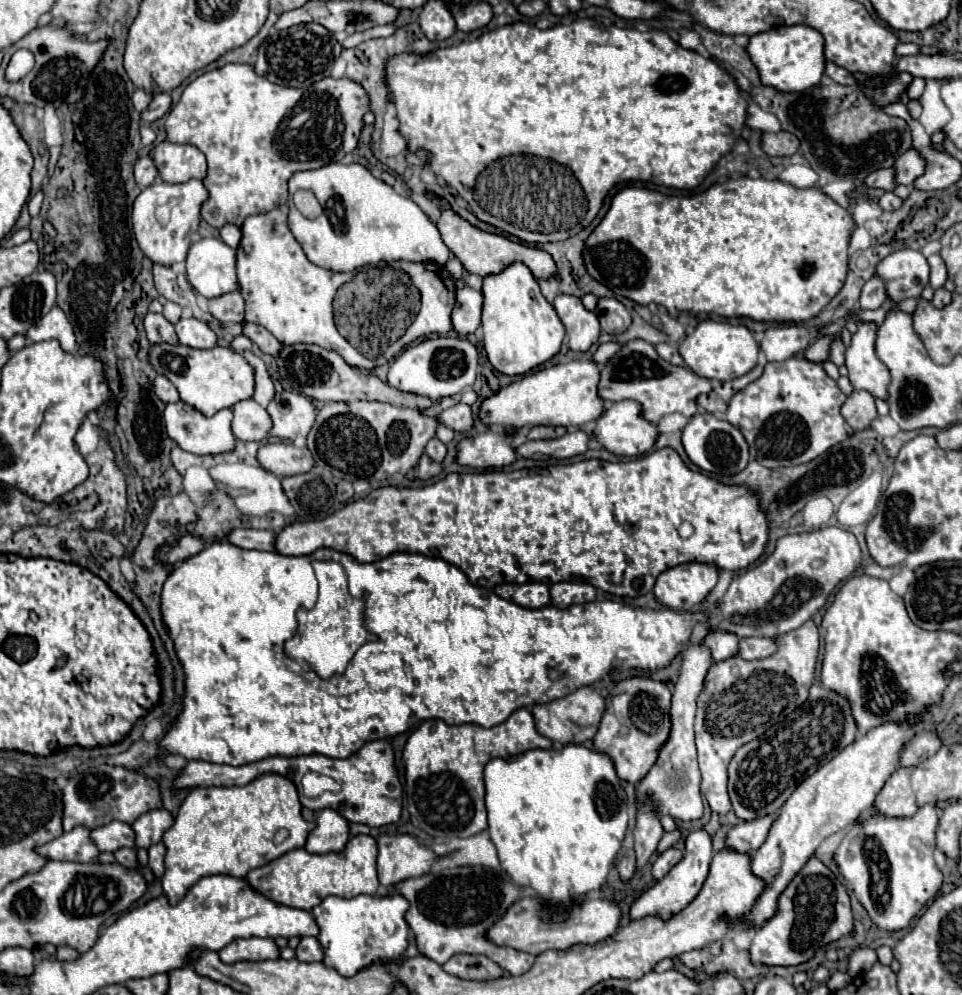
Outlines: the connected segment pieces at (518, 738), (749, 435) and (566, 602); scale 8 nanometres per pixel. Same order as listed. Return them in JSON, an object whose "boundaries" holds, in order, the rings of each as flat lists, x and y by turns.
{"boundaries":[[[527,708,515,710,505,722,483,728,477,724,455,724,449,726,443,720,425,720,421,726,409,736,403,748,403,764,405,764,405,796,407,796,407,810,411,814,411,822,429,834,431,838,467,838,479,834,487,828,487,810,485,810,485,786,483,786,483,766,487,760,501,756,513,756,515,752,527,752,531,748,551,748,553,742,541,736,535,730,533,716]],[[787,358,783,362,767,362,763,368,763,374,731,398,727,408,727,420,743,432,749,444,751,460,757,460,767,468,797,466,797,464,811,462,813,458,817,458,819,454,823,454,825,450,829,450,831,446,847,438,845,420,839,412,839,408,843,406,843,400,845,400,845,394,839,390,837,382,825,374,821,364,809,362,805,358,803,360]],[[557,582,551,586,551,606,569,608,571,604,585,604,597,598,595,586,587,582]]]}

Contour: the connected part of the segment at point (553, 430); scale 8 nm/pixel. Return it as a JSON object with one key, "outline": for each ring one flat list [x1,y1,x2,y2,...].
{"outline":[[535,426,529,430,529,440,541,440,541,438,559,438,565,434,565,428,561,426]]}

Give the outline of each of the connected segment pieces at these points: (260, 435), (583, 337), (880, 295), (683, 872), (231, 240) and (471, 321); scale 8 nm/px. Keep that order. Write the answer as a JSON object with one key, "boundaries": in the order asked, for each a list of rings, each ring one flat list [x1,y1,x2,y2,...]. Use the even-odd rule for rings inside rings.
{"boundaries":[[[241,400,233,408,233,424,231,430,235,438,245,442,261,442,269,438,271,418,263,406,255,400]],[[559,294,553,306,567,330,569,348,575,352,589,350,589,346,597,342,601,332,597,316,591,310,587,310,577,296]],[[873,276,871,280,865,282,861,296,859,296,859,306,861,310,875,310,887,300,887,294,883,292,883,284,879,284,879,278]],[[703,828,691,830,685,838,685,848,683,848,681,862,677,862,663,880,659,880,639,900,635,900,635,904,631,906,631,918,639,920,639,918,649,916,649,914,659,914,659,916,663,916,663,920,669,920,673,912,683,910,697,896,699,888,703,886,703,880,707,878,707,872,709,872,711,858,713,858,711,836]],[[225,224,225,226,219,230,219,236,221,236,221,240,223,240,227,246,237,248,237,246,239,246,239,240,241,240,241,230,239,230,239,226]],[[469,286,457,290,457,304,451,312,453,328,463,336,473,334,481,324,481,306,483,306,481,292]]]}

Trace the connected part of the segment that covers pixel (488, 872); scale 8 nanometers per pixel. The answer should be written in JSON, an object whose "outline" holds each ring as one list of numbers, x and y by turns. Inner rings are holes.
{"outline":[[455,866,401,880,387,894,401,894,409,900,405,920,415,936,417,950,437,964,445,964,453,954,483,954,509,974,519,976,535,962,535,956,495,946,487,938,487,930,493,926,493,908,511,908,519,900,519,886,505,872,495,872,487,866]]}

